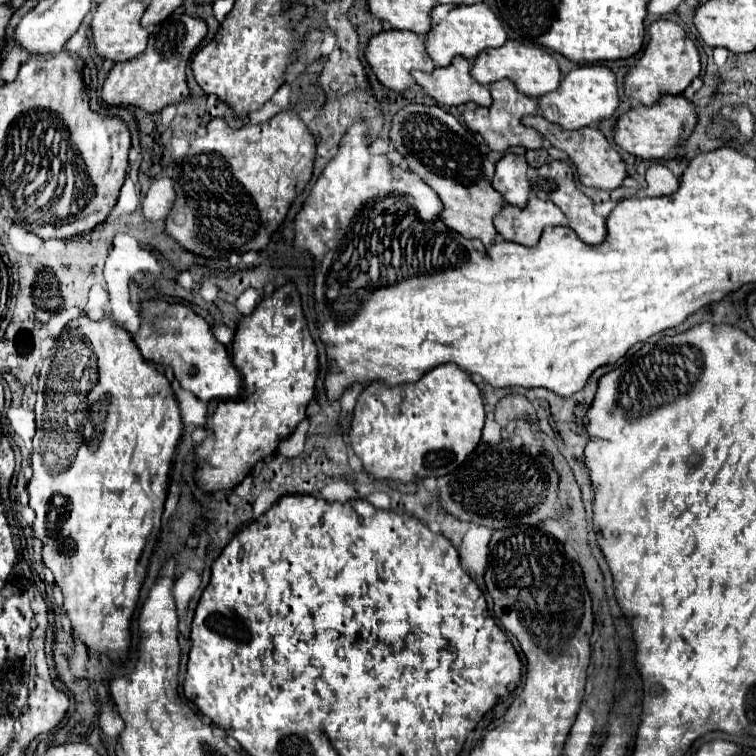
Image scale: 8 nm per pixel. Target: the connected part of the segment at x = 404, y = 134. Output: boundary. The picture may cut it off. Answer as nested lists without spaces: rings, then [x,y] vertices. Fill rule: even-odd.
[[[414,103],[394,115],[390,139],[408,159],[410,171],[428,183],[442,199],[444,209],[440,219],[468,239],[478,239],[486,247],[494,245],[498,239],[494,217],[504,209],[504,201],[490,185],[494,177],[494,163],[482,153],[474,135],[468,129],[462,129],[462,123],[448,111]]]

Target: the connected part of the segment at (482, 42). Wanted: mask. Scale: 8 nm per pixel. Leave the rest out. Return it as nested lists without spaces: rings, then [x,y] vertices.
[[[478,3],[478,5],[458,5],[454,9],[448,11],[448,15],[440,21],[436,21],[430,29],[430,33],[426,35],[426,47],[430,57],[446,67],[452,63],[452,59],[456,55],[462,55],[466,59],[476,59],[480,51],[490,49],[490,47],[502,47],[506,43],[508,35],[502,27],[502,23],[498,21],[498,17],[492,13],[492,9],[486,3]]]

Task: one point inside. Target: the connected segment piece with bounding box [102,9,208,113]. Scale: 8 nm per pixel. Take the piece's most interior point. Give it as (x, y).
(156, 79)

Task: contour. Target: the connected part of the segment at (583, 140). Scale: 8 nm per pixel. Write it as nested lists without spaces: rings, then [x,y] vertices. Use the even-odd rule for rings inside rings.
[[[542,115],[524,117],[522,123],[526,127],[538,129],[538,133],[542,133],[542,137],[548,139],[556,149],[562,149],[564,153],[568,153],[568,157],[576,165],[580,181],[584,185],[596,187],[596,189],[602,189],[602,191],[614,191],[614,189],[622,187],[622,183],[624,183],[624,179],[628,175],[626,173],[626,163],[622,161],[620,153],[610,145],[610,141],[604,137],[604,133],[600,129],[586,127],[586,129],[578,129],[578,131],[568,131],[568,129],[562,129],[560,125],[556,125],[556,123],[550,123]]]

